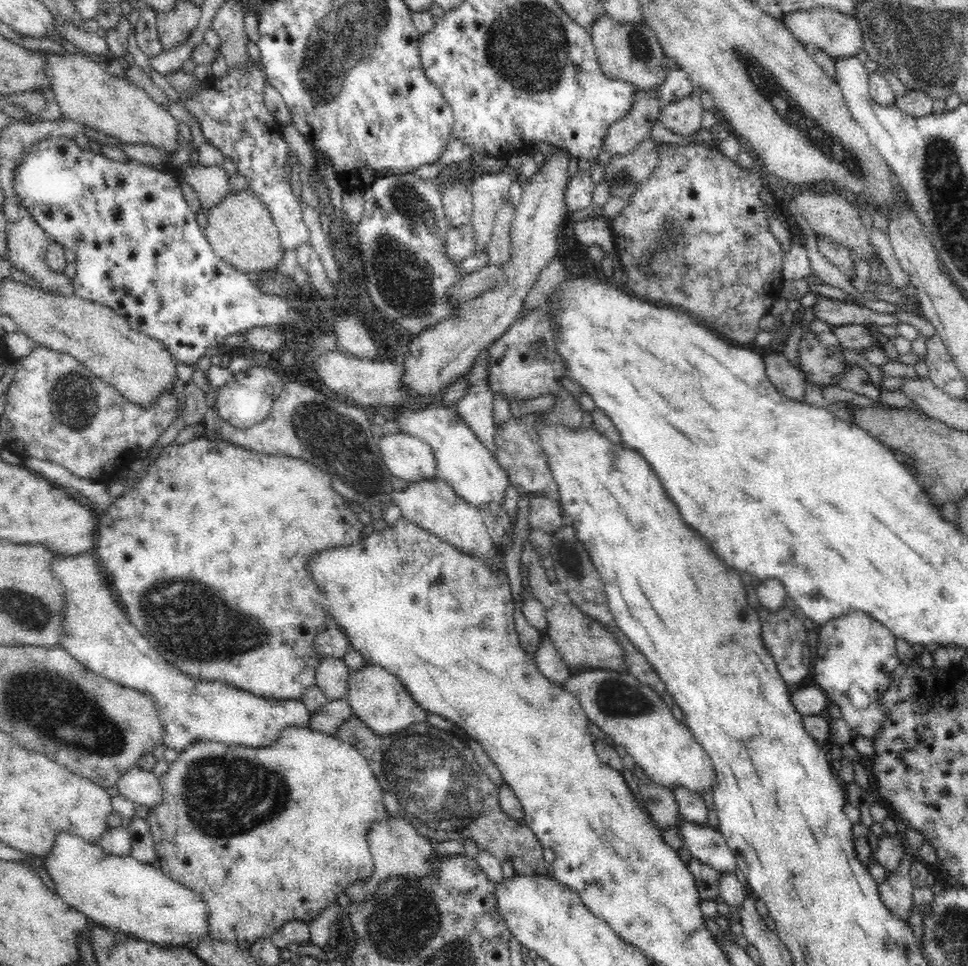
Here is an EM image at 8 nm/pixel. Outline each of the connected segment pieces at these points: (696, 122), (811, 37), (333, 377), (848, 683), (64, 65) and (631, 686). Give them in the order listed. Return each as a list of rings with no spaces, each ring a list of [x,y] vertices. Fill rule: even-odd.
[[[693,94],[678,102],[666,104],[661,109],[658,120],[668,130],[682,136],[689,136],[702,128],[700,122],[702,122],[703,113],[704,108],[700,96]]]
[[[812,8],[812,10],[784,13],[780,20],[807,49],[824,50],[831,60],[855,56],[864,50],[864,30],[861,28],[860,21],[853,15],[838,12],[832,8]]]
[[[326,351],[314,360],[314,370],[322,378],[322,382],[336,394],[344,394],[357,406],[378,406],[380,410],[397,408],[405,397],[399,378],[403,365],[397,362],[372,362],[372,360],[356,358],[356,355],[342,351]]]
[[[850,611],[819,626],[820,642],[816,646],[816,658],[812,671],[814,680],[827,698],[841,708],[842,719],[850,725],[850,742],[858,735],[870,738],[873,741],[874,733],[878,732],[880,722],[884,719],[885,711],[879,703],[879,694],[891,680],[892,671],[900,663],[897,656],[894,633],[880,624],[869,613]],[[858,686],[862,692],[868,694],[870,703],[866,708],[858,708],[852,703],[850,690]]]
[[[48,52],[44,73],[56,95],[63,117],[106,135],[118,137],[126,144],[148,144],[162,148],[169,154],[178,152],[179,123],[170,115],[168,108],[156,104],[146,91],[129,80],[110,74],[102,63],[90,60],[88,55]]]
[[[577,670],[566,680],[564,687],[578,699],[588,720],[611,736],[615,745],[624,746],[652,782],[668,789],[683,787],[696,796],[717,787],[714,763],[685,721],[680,721],[677,711],[666,705],[661,693],[640,684],[629,671]]]

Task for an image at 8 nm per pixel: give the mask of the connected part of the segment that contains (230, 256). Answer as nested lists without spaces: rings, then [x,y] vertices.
[[[250,190],[231,191],[206,214],[208,224],[204,236],[213,245],[214,252],[226,263],[234,265],[243,273],[260,273],[279,267],[285,248],[270,209],[261,197]]]

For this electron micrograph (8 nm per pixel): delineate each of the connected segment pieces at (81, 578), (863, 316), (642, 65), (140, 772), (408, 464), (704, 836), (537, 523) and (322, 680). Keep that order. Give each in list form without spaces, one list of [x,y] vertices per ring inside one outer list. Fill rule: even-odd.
[[[85,553],[80,555],[66,554],[65,558],[58,558],[53,563],[53,572],[61,578],[65,592],[68,594],[68,606],[66,607],[64,620],[64,634],[59,644],[74,659],[85,665],[92,672],[106,677],[124,687],[138,689],[140,692],[150,693],[160,705],[161,716],[165,721],[165,745],[179,753],[194,743],[214,741],[228,746],[238,745],[250,748],[272,747],[280,738],[281,733],[288,727],[309,728],[312,722],[312,713],[306,708],[301,699],[280,700],[256,696],[234,687],[228,687],[226,683],[211,682],[210,680],[196,680],[191,676],[182,674],[179,668],[166,662],[156,648],[120,610],[116,599],[112,598],[107,584],[100,578],[98,566],[92,555]]]
[[[819,295],[814,306],[815,319],[827,322],[830,326],[842,326],[845,324],[866,325],[868,322],[873,324],[888,326],[899,323],[894,314],[880,314],[874,312],[864,305],[840,301]]]
[[[605,14],[595,20],[588,30],[600,67],[611,80],[625,81],[642,91],[656,91],[672,70],[672,63],[662,51],[656,33],[644,21],[617,22]]]
[[[139,766],[125,772],[116,787],[124,798],[143,807],[157,807],[165,799],[161,780],[152,771],[144,770]]]
[[[406,433],[384,434],[377,442],[388,470],[410,483],[436,477],[437,457],[425,440]]]
[[[680,818],[676,826],[682,836],[684,846],[691,856],[710,865],[715,871],[736,872],[737,857],[730,850],[724,835],[710,826],[696,826]]]
[[[531,495],[529,496],[529,505],[528,523],[530,523],[531,529],[551,534],[564,526],[563,511],[554,499]]]
[[[323,658],[316,668],[315,686],[329,700],[344,699],[348,692],[348,676],[352,670],[341,658]]]

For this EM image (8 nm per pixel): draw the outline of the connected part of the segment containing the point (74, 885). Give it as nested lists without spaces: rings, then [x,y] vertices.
[[[70,834],[57,835],[56,846],[53,848],[52,854],[46,855],[42,859],[46,861],[44,868],[45,872],[42,874],[53,886],[53,889],[63,898],[63,901],[66,902],[66,904],[70,905],[72,909],[81,912],[84,916],[87,916],[95,924],[122,931],[124,935],[145,940],[150,944],[160,944],[166,947],[184,947],[185,944],[205,939],[210,934],[210,912],[208,903],[206,903],[204,897],[202,897],[200,893],[194,892],[189,888],[186,888],[183,884],[180,884],[178,881],[172,880],[169,876],[166,876],[165,873],[157,867],[157,865],[143,863],[142,861],[136,860],[132,855],[116,856],[108,854],[107,852],[104,852],[104,849],[100,845],[92,844],[79,836],[72,836]]]

